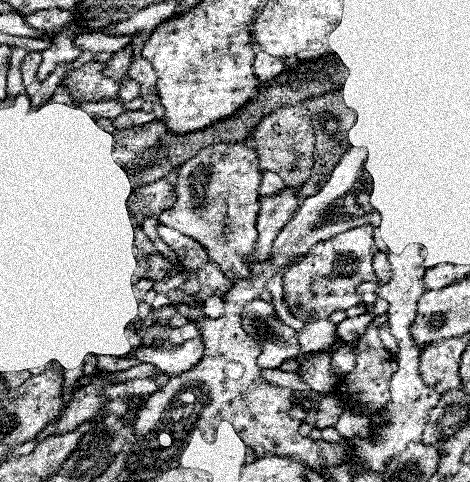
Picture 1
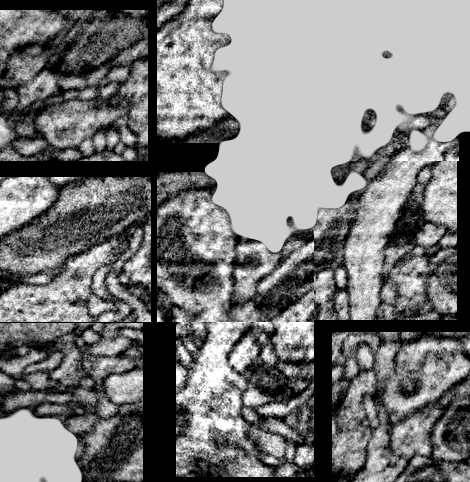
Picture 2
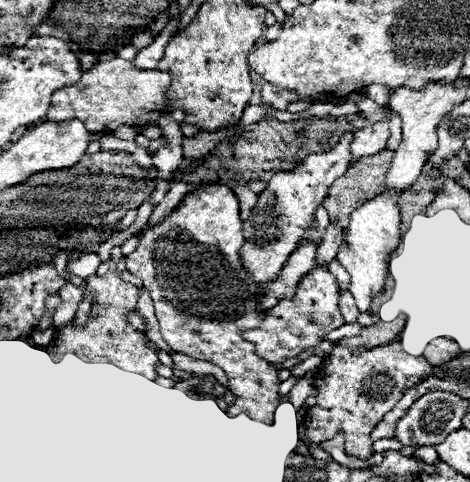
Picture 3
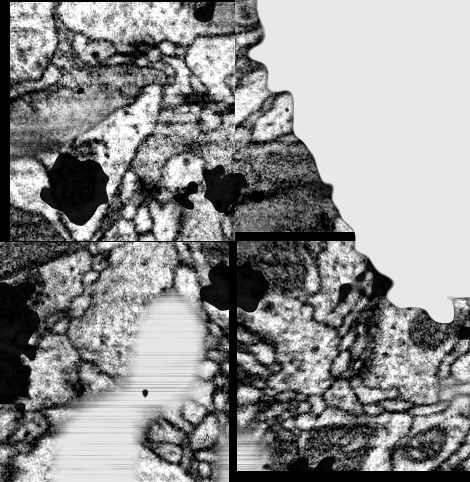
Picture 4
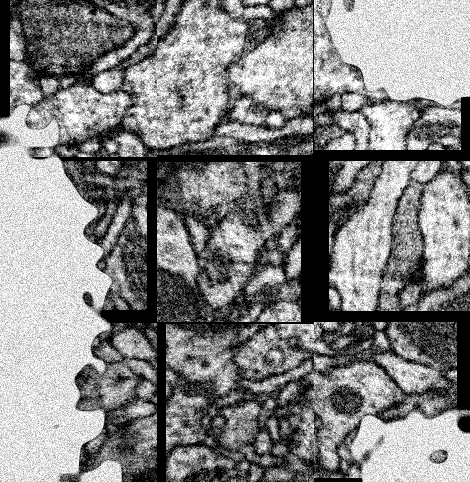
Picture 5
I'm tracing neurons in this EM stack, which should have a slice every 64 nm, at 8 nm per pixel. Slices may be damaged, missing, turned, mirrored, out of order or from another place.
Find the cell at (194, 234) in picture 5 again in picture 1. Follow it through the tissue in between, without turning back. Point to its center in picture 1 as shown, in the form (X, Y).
(272, 184)

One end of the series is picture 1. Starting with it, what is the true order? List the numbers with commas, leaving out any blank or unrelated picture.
1, 2, 5, 3, 4

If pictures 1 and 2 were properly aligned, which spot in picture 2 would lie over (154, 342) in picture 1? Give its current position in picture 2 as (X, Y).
(101, 370)

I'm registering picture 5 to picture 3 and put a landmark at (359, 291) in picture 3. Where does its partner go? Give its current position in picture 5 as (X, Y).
(347, 305)

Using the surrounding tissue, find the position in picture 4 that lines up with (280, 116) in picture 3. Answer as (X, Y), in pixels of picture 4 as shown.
(87, 73)

